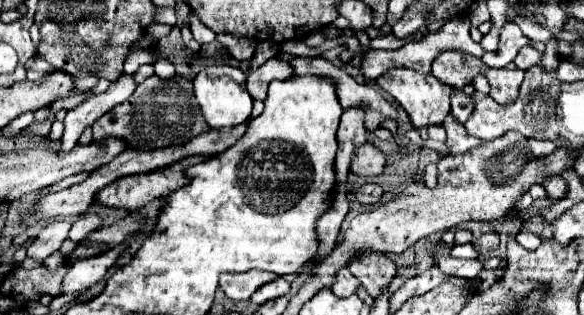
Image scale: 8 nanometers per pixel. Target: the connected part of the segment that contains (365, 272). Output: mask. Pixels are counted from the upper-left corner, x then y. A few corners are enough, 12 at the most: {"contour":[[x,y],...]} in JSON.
{"contour":[[360,253],[348,271],[378,297],[396,275],[384,253]]}

